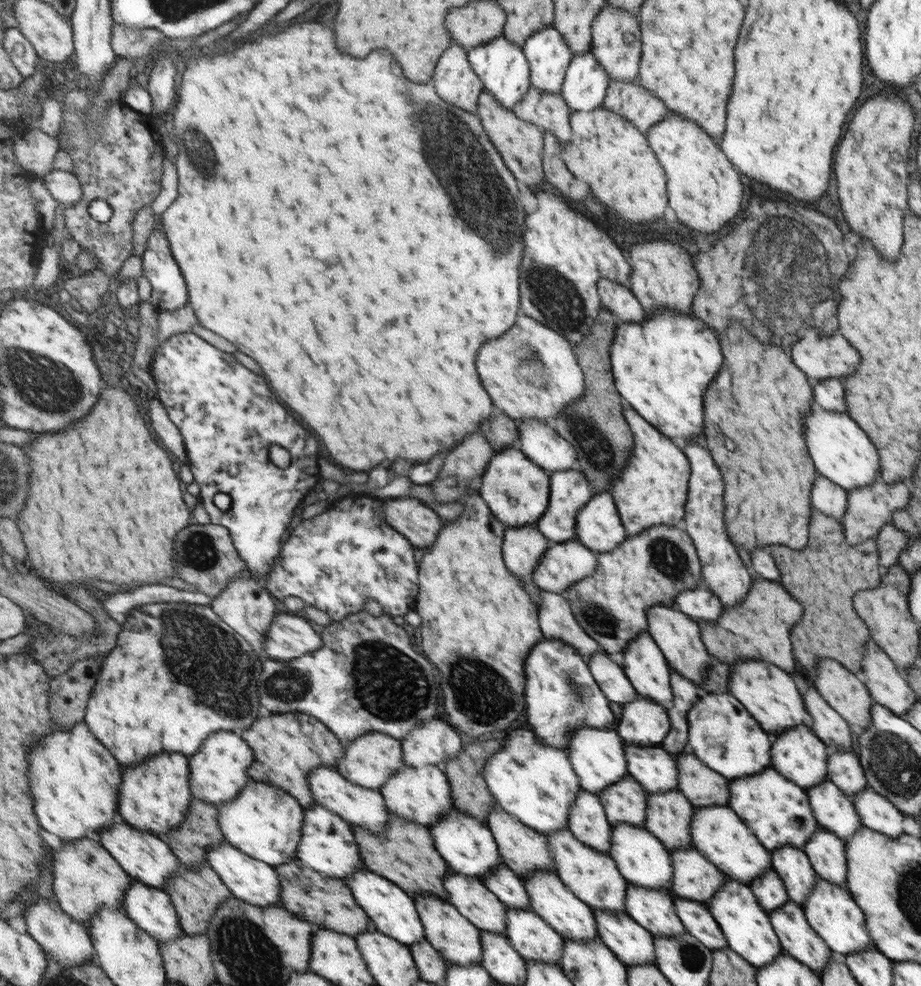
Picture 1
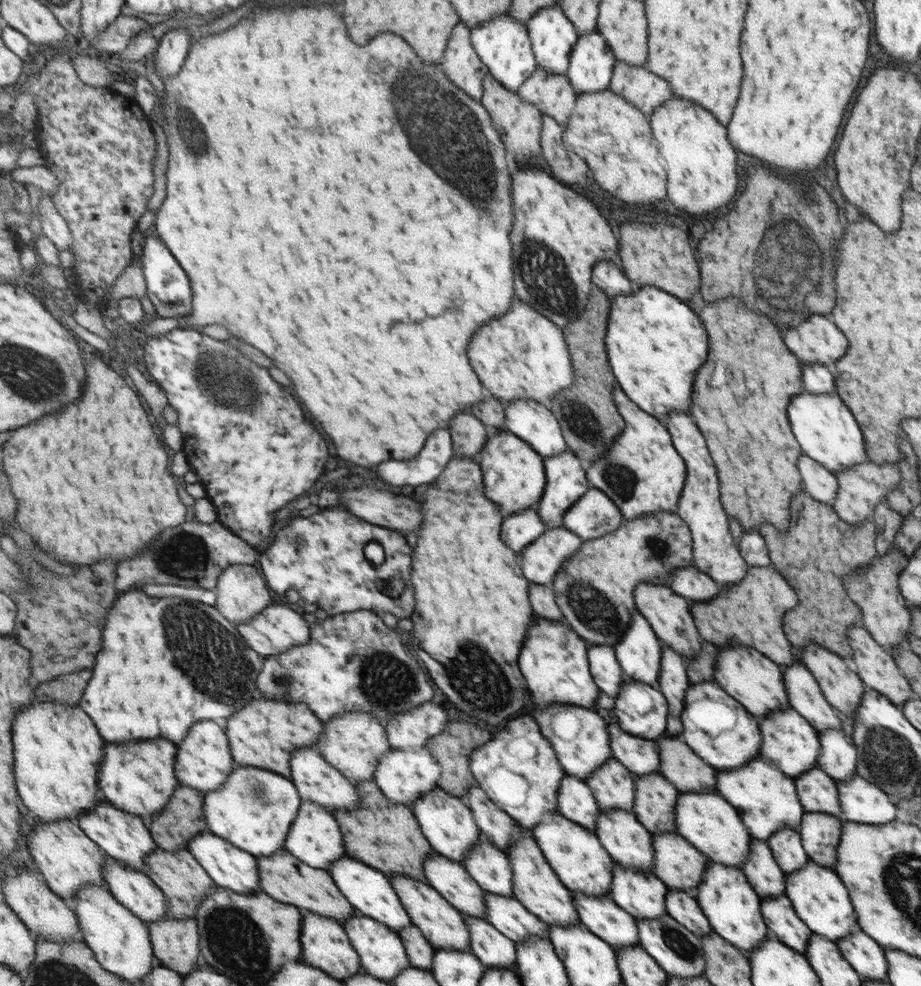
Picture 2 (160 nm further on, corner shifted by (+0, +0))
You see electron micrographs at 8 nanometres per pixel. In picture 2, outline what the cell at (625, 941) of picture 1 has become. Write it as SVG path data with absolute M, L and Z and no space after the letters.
M571 891L571 895L582 927L612 945L615 950L639 946L635 918L609 896L586 895L579 891Z

